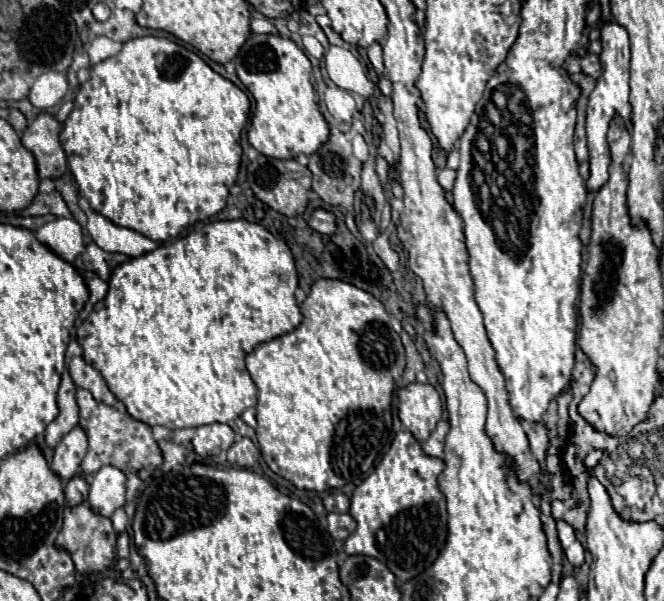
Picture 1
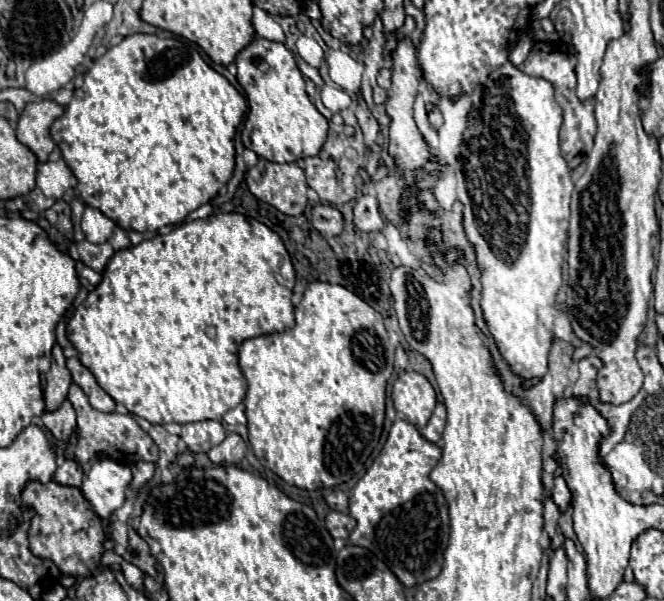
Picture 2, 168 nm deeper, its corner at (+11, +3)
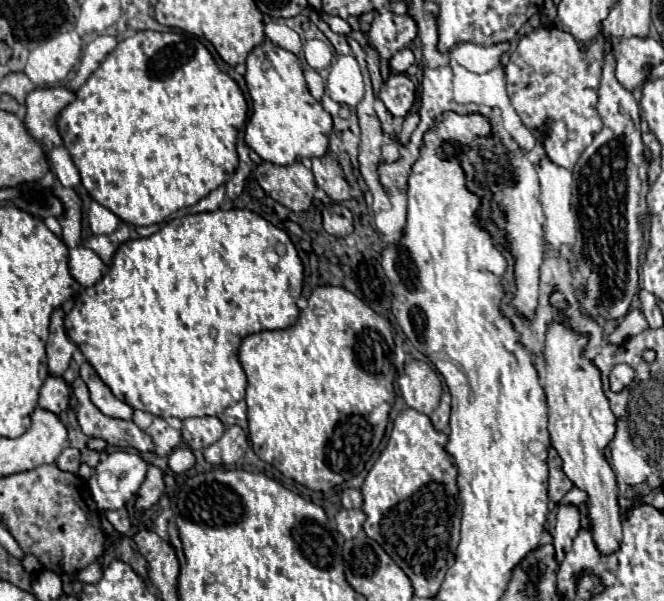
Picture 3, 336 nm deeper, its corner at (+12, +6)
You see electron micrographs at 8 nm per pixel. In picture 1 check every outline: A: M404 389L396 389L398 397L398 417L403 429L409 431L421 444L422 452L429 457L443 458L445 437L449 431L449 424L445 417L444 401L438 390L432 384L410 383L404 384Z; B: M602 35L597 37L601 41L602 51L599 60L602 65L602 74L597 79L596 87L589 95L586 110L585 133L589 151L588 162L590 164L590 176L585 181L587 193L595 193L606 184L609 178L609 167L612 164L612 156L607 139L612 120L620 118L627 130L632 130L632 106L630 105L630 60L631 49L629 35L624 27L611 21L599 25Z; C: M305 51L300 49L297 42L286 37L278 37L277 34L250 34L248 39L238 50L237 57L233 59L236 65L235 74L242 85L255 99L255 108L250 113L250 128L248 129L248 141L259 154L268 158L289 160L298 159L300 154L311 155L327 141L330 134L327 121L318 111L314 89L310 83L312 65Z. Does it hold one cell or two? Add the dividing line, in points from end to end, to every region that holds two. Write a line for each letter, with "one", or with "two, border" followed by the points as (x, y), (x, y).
A: two, border (444, 418), (435, 425), (427, 439), (421, 444)
B: one
C: one

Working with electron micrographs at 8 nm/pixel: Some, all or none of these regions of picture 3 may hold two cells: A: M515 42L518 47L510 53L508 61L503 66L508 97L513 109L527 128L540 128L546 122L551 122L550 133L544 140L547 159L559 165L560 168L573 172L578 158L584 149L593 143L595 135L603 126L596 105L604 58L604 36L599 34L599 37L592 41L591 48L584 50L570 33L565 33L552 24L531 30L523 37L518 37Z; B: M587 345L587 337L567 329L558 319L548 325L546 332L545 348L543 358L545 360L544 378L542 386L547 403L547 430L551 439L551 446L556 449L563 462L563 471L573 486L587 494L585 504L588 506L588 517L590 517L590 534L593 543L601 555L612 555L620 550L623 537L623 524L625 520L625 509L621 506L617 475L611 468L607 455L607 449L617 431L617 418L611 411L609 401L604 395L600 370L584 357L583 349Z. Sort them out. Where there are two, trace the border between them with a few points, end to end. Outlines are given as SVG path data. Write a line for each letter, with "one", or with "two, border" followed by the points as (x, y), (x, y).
A: one
B: one

